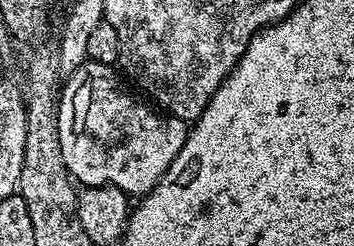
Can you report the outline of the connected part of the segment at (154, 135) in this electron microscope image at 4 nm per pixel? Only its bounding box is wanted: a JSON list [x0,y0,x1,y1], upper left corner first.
[58,59,188,198]

